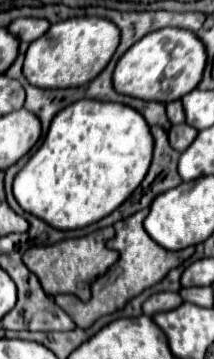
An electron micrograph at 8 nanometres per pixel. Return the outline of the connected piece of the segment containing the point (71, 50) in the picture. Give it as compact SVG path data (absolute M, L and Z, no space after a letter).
M78 16L78 18L68 18L62 22L56 22L50 26L50 30L46 34L42 34L38 40L34 40L30 44L26 58L24 58L24 76L30 84L34 84L38 88L82 86L82 84L90 82L92 78L96 78L96 74L100 74L100 70L104 70L104 66L110 62L112 54L116 52L118 42L120 42L120 30L116 30L116 26L112 26L112 22L108 22L106 18Z

